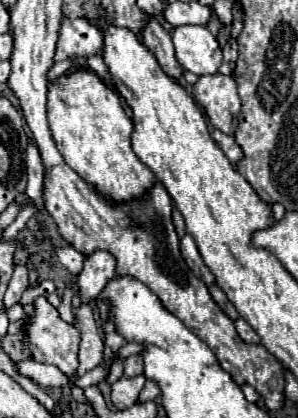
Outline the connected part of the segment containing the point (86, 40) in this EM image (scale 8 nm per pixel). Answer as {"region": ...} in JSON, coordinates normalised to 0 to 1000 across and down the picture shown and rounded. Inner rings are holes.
{"region":[[[221,38],[208,43],[181,148],[228,139],[255,144],[255,139],[336,134],[342,115],[349,115],[349,91],[315,57],[302,57],[289,43],[255,43],[255,48],[235,48]]]}

